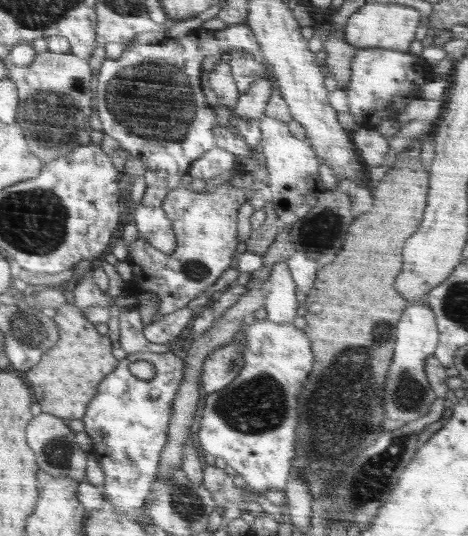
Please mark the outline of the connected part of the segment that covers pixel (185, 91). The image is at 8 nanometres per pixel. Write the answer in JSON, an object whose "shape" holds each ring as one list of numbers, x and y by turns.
{"shape":[[244,23,238,25,230,25,220,31,209,30,202,26,197,31,189,32,188,35,185,35,181,38,165,38,157,44,131,45,129,47,117,50,109,60,104,61,102,67,100,68,100,74,98,75,99,81,97,108,99,111,98,114,104,126,103,132,120,142,120,146,125,151,128,151,131,156,140,157,143,162,145,162,145,165,147,165,149,168,149,171,145,177,145,181,147,181,148,185,148,191,145,195,145,198,143,199,142,205,139,206,138,211,136,212,136,224,139,228,140,236,143,237,151,245,155,246,155,248,163,251,163,253,167,255,175,255,175,251,177,251,177,247,179,247,179,240,177,240,177,234,174,229,174,222,169,218,164,204,166,198,169,196,169,193,177,190,177,188,182,185,183,177,185,177,187,174,190,174,191,166,193,166,194,163,197,163,197,160,200,160,203,154,214,148,220,148,229,151,230,153,237,154,243,158,255,158,255,151,253,151,253,148,246,145,245,140,240,135,234,132,234,130,232,130,230,127,223,128,220,126,219,120,217,120,216,117,216,112,213,112,213,110,209,108,209,104,205,102,205,96,203,96,203,92,201,92,201,62,203,62,203,58,209,55,226,57,226,54,228,52,231,52,231,50,239,50,247,52,251,55,258,55,260,50,260,43,256,39,255,33,252,31,252,29,249,28,249,25]]}

